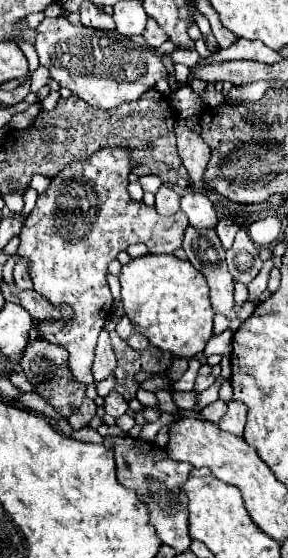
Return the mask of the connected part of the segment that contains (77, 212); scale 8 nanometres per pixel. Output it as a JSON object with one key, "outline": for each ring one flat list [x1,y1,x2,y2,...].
{"outline":[[109,145,101,151,93,153,87,159,69,163,59,171,45,193,39,195,35,209,27,215,23,231,21,231,21,245,17,249,19,259,27,259,29,275,33,279,35,291,43,295,53,305,69,303,75,311,73,321,69,323,57,323,57,321,35,321,35,327,43,335,43,339,63,345,69,351,69,367,77,381,91,385,91,365,95,357,97,337,103,329,107,317,113,309,113,297,107,283,107,267,111,261,115,261,119,251,125,251,133,243,145,243,149,247,149,253,173,253,183,243,183,233,189,225,187,215,183,211,161,217,153,207,147,207,143,201,133,201,127,193,129,185,129,173,131,173,131,149,121,145]]}

